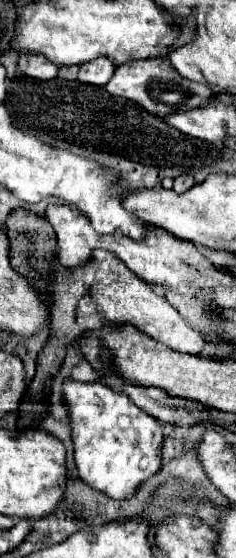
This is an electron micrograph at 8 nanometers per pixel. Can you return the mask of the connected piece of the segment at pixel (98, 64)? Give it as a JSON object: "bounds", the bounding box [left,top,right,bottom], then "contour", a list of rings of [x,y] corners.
{"bounds":[78,58,114,86],"contour":[[[100,58],[100,60],[92,60],[80,66],[78,82],[92,84],[92,86],[104,86],[112,78],[112,74],[114,74],[114,64],[110,64],[110,60],[106,58]]]}

